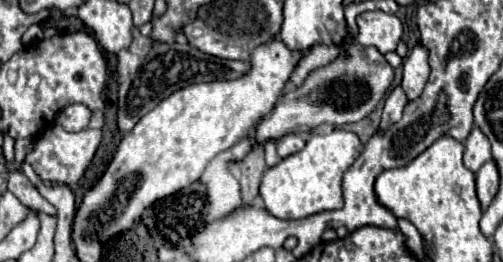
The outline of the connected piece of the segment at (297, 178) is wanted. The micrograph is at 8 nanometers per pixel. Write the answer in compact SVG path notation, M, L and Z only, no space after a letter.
M332 130L328 134L312 134L300 152L284 158L280 164L264 172L260 194L266 210L276 218L290 220L342 208L342 176L360 152L362 142L354 132Z

